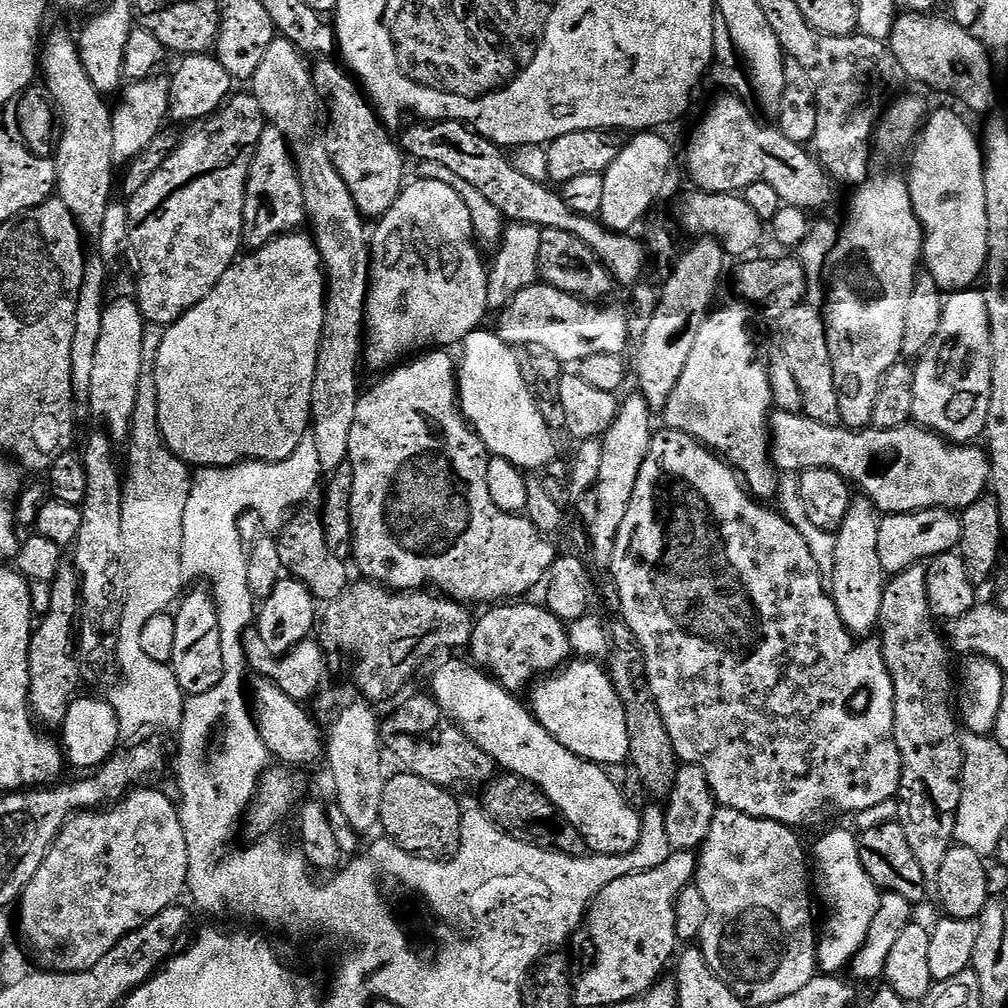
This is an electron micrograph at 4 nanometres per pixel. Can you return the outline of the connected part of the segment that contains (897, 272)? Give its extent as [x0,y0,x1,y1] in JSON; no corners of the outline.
[822,171,924,430]

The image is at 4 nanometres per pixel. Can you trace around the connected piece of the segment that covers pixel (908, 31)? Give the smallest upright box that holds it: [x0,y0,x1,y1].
[888,12,996,112]

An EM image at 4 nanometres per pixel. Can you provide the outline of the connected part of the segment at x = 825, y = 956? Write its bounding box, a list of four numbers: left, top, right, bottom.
[814,828,882,974]

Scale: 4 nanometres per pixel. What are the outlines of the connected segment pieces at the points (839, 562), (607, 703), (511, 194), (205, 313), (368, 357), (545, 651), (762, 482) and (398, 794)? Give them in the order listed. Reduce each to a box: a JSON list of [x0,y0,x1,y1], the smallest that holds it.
[[830,512,886,636],[530,658,630,766],[402,120,644,286],[154,230,326,468],[362,179,489,373],[470,602,572,694],[662,303,778,502],[379,771,462,858]]

